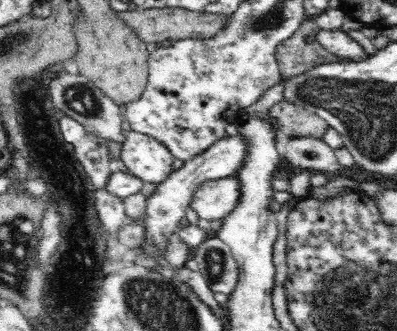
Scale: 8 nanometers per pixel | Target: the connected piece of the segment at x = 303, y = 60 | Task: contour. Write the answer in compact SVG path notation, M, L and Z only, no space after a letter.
M308 17L290 38L278 43L274 56L285 77L299 75L316 64L339 60L316 40L318 31L314 17Z

